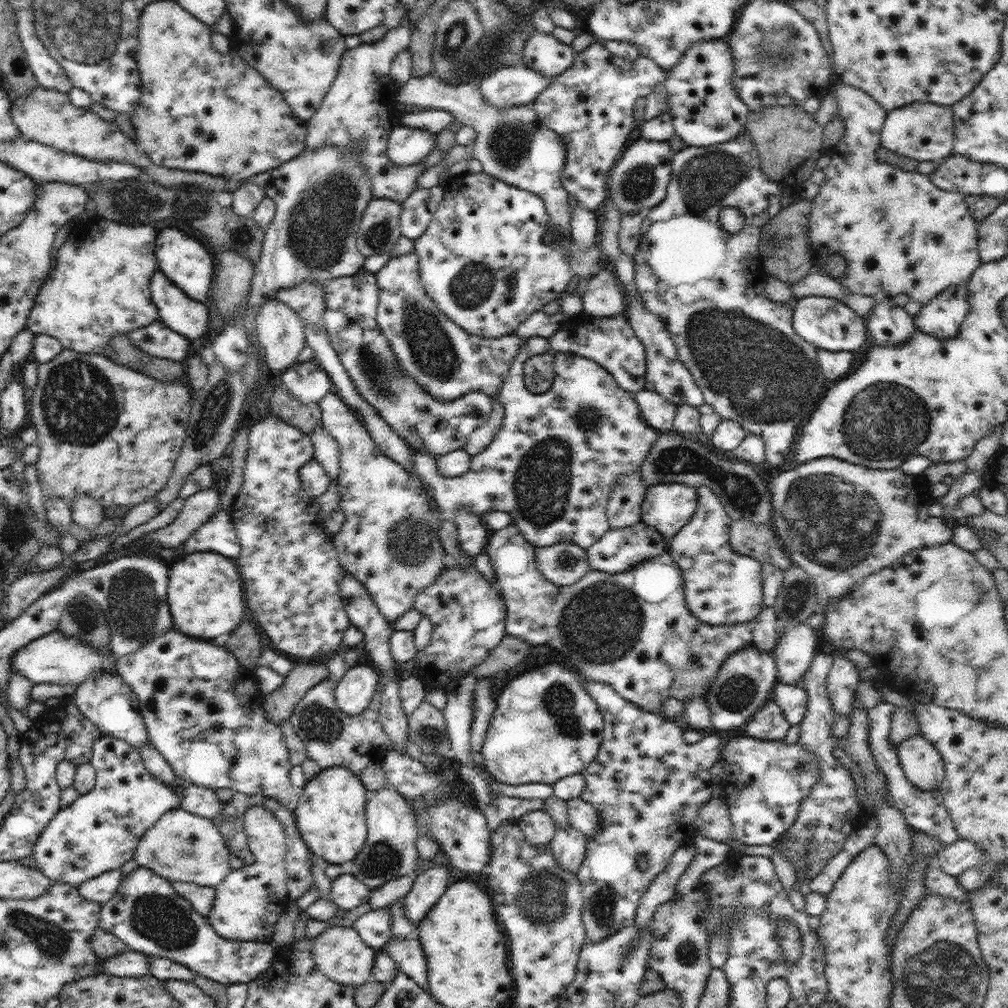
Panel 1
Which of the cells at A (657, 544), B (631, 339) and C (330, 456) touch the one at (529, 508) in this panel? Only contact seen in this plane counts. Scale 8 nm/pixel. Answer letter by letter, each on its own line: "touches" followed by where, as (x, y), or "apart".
A: touches (598, 539)
B: touches (593, 361)
C: apart

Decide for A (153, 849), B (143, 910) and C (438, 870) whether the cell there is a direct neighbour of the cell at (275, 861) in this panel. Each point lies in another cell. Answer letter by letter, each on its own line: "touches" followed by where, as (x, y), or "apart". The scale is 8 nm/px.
A: touches (223, 879)
B: touches (233, 939)
C: apart

